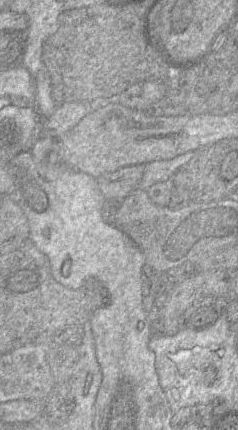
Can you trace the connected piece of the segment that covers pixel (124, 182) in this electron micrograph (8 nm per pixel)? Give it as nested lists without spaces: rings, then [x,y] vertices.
[[[137,164],[106,173],[98,178],[98,186],[106,200],[119,203],[139,187],[144,165]]]

